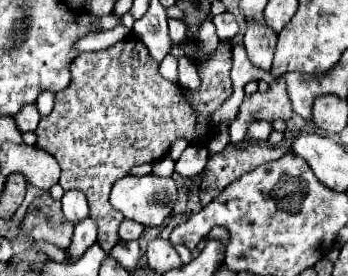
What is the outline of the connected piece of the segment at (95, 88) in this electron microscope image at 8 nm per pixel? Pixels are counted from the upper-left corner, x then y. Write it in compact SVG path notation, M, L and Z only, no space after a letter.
M136 35L126 37L104 51L82 53L72 61L70 67L72 83L64 91L56 93L56 103L52 113L42 117L38 129L34 131L38 137L36 149L48 151L58 161L58 165L62 167L60 185L64 191L78 189L86 195L90 205L90 217L96 219L98 225L98 245L106 253L118 243L118 225L124 219L124 215L120 215L120 211L116 211L108 201L114 181L128 175L134 165L160 161L164 155L168 155L176 139L186 139L190 145L208 145L208 141L216 135L218 127L216 123L212 123L210 115L218 107L222 107L222 103L232 95L230 45L232 45L230 39L222 39L216 51L208 59L202 59L200 43L196 41L172 43L170 55L174 55L176 59L188 57L190 61L194 61L200 77L200 87L196 91L184 89L182 85L164 79L158 71L160 63L152 59L146 45Z

